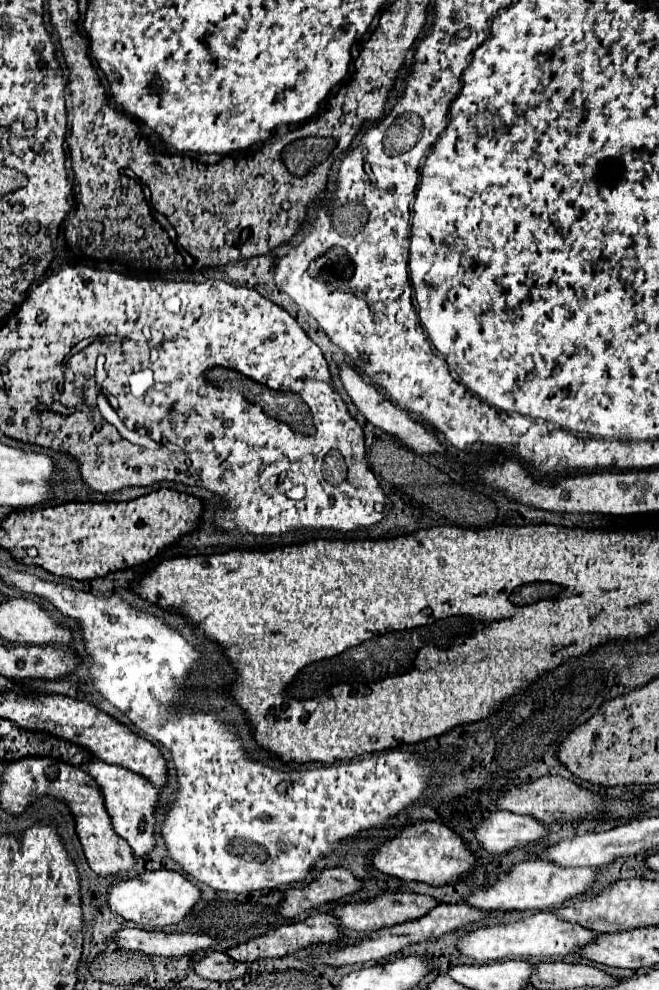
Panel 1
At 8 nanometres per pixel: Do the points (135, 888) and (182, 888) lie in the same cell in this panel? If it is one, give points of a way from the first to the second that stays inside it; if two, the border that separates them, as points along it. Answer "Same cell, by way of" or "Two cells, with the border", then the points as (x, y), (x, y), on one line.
Same cell, by way of (160, 895)

